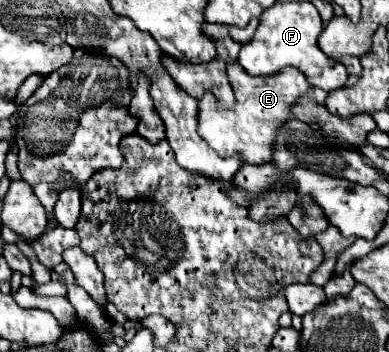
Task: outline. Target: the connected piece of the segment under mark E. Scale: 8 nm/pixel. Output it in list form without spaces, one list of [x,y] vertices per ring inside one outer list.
[[[238,63],[228,65],[228,81],[238,103],[232,109],[222,109],[210,93],[204,95],[198,103],[200,137],[224,159],[228,155],[240,155],[242,163],[266,165],[272,161],[272,151],[276,151],[276,135],[280,127],[284,127],[284,123],[292,117],[296,101],[304,95],[304,91],[312,89],[312,85],[304,79],[302,71],[296,71],[294,67],[284,67],[284,71],[280,71],[280,75],[272,75],[272,79],[256,79]]]

